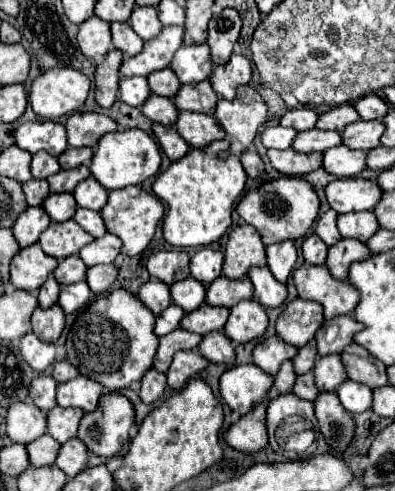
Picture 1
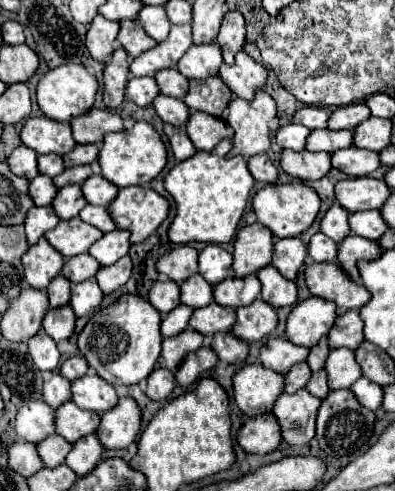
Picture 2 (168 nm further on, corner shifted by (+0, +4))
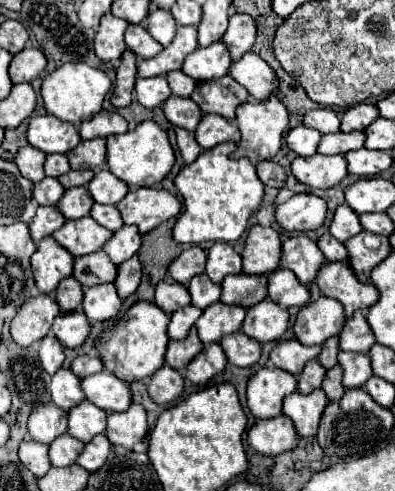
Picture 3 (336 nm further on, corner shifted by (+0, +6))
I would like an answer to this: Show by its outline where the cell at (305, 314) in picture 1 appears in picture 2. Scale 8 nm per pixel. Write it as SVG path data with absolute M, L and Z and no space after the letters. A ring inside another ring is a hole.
M310 296L296 304L286 318L286 338L300 346L314 346L334 326L336 306L322 298Z

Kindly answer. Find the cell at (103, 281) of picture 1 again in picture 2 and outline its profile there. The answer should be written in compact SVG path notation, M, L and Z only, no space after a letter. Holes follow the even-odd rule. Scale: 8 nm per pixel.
M128 256L120 258L118 262L114 262L112 266L104 266L96 272L96 282L100 286L100 290L110 296L112 292L116 292L120 286L124 286L130 278L132 272L132 262Z

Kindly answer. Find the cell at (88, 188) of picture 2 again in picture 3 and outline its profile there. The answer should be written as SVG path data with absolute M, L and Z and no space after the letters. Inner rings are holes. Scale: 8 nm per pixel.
M104 168L92 178L88 190L92 198L100 204L118 204L128 194L128 184Z

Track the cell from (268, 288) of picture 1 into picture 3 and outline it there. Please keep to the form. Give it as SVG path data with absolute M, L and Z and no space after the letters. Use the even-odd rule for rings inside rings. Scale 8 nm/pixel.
M278 268L268 278L268 296L282 308L304 306L310 300L310 290L290 270Z

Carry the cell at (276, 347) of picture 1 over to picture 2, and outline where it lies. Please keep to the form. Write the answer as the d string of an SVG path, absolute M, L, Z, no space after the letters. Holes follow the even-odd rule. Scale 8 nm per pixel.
M284 336L268 338L268 342L260 350L260 362L278 374L286 374L296 362L306 360L306 356L308 348L296 346Z

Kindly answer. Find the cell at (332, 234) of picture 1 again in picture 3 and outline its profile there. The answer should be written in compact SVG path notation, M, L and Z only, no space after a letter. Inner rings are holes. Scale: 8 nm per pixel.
M348 204L338 206L338 210L334 212L334 220L332 220L332 224L330 224L330 234L332 234L336 240L346 242L348 238L356 236L358 232L362 232L360 216L358 216Z

